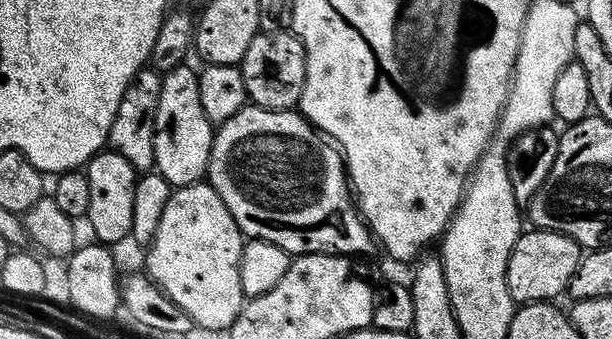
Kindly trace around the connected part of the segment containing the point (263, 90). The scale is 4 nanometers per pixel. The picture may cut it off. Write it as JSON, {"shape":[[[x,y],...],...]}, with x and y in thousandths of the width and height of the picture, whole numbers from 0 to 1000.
{"shape":[[[471,88],[433,91],[422,91],[420,106],[410,112],[410,136],[404,136],[404,159],[397,159],[391,192],[402,286],[418,316],[441,319],[444,330],[484,322],[490,310],[502,230],[502,171],[495,124],[489,124],[489,112]]]}

